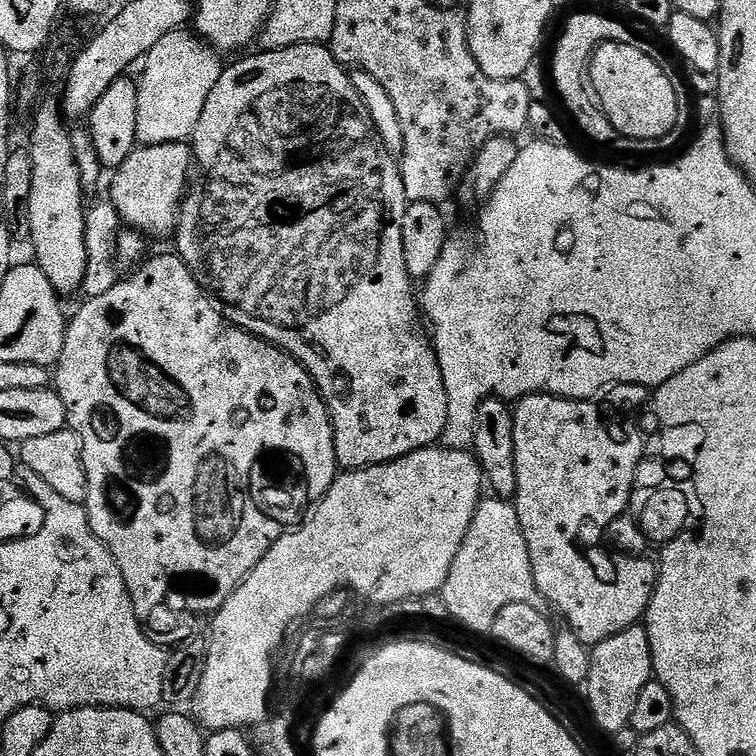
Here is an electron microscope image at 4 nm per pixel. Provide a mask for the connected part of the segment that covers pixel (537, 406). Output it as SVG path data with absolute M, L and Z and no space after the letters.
M618 384L607 393L608 400L601 399L597 402L590 400L568 400L564 396L550 396L547 394L537 394L534 396L523 396L522 399L515 401L512 421L514 422L514 462L516 463L516 473L518 474L518 486L514 503L518 522L522 522L522 534L526 538L526 546L530 550L530 566L534 574L534 582L538 590L548 600L553 609L564 615L567 627L576 635L576 639L583 644L595 646L606 642L606 638L614 638L622 630L639 625L645 619L648 604L652 600L652 592L656 588L656 578L658 568L651 559L643 555L637 556L615 556L612 552L600 548L600 539L604 536L604 531L627 513L628 502L632 498L632 490L636 486L636 475L638 466L644 457L644 446L646 436L640 433L640 428L636 425L636 411L640 408L640 403L647 401L650 396L649 389L638 386L637 384Z

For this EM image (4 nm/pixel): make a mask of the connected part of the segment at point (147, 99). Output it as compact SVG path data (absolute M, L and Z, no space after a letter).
M176 28L166 38L154 42L148 55L143 57L144 73L138 76L138 140L145 144L179 144L191 137L198 126L198 118L202 118L202 106L206 106L206 98L210 98L210 90L214 90L214 82L224 72L225 65L220 64L221 53L205 42L195 31Z

